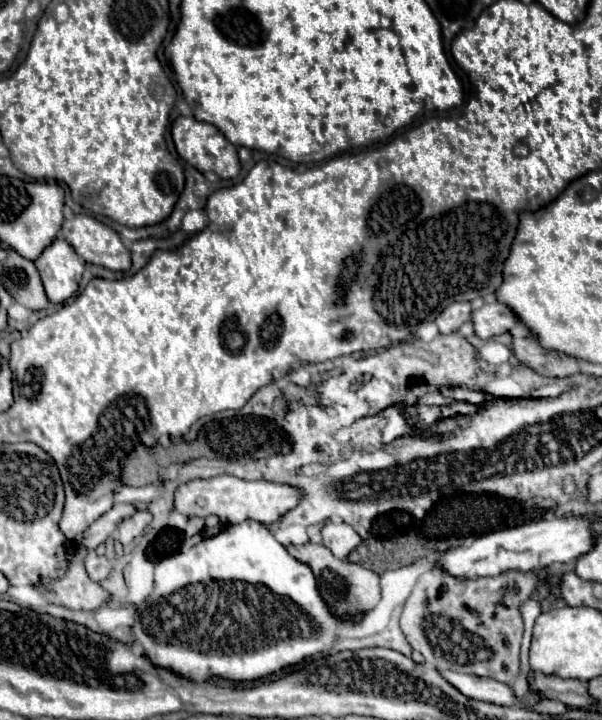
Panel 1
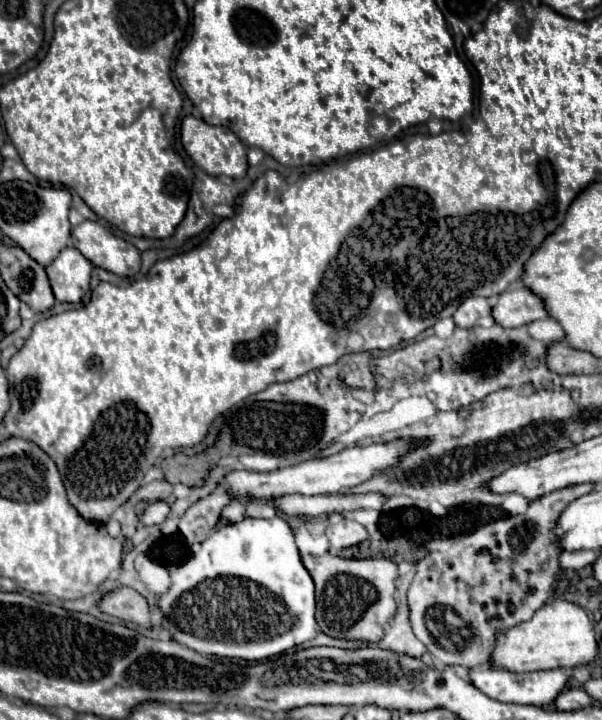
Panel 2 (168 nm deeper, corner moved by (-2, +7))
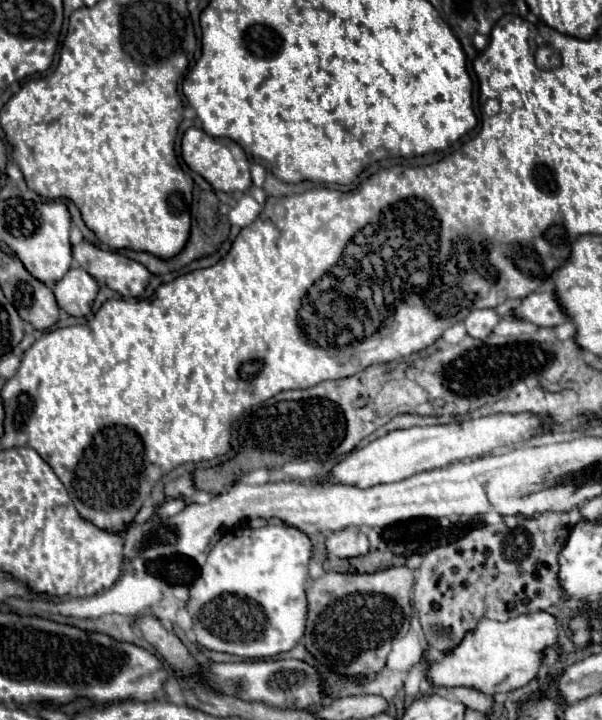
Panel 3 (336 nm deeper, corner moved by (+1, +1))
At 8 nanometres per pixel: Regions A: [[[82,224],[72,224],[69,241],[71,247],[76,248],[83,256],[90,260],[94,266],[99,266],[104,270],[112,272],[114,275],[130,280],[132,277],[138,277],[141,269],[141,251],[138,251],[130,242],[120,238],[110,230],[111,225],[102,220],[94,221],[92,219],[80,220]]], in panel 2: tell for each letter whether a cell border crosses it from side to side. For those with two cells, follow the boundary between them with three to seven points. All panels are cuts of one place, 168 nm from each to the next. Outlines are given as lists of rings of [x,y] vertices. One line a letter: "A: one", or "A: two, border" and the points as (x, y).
A: one

